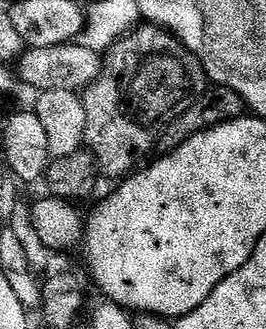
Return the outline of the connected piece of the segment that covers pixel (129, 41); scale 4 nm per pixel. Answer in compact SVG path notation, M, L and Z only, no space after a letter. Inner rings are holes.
M142 23L118 39L104 54L99 79L95 79L95 83L91 83L81 97L86 116L83 143L96 159L100 176L116 179L130 176L138 168L137 160L147 156L149 148L153 149L158 144L165 128L183 115L206 90L207 78L200 59L174 33L168 33L159 25ZM161 41L166 41L173 49L164 49Z

